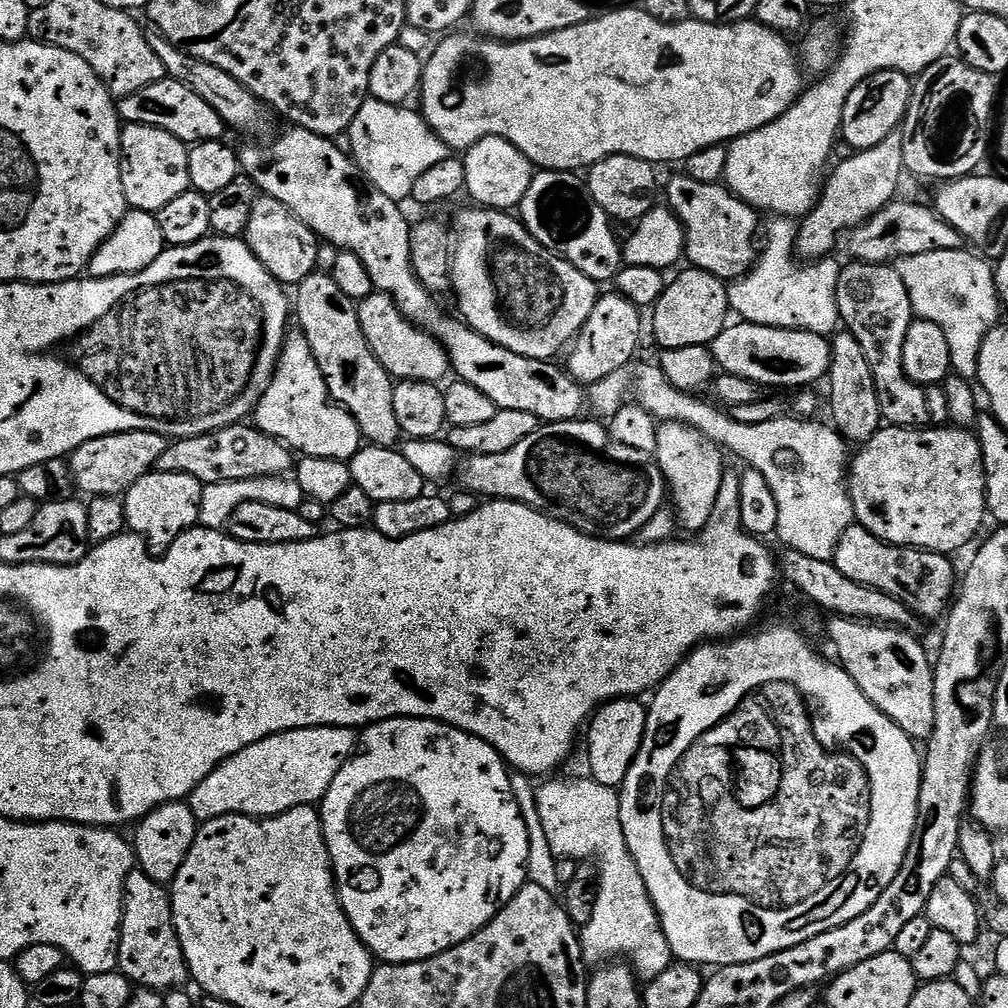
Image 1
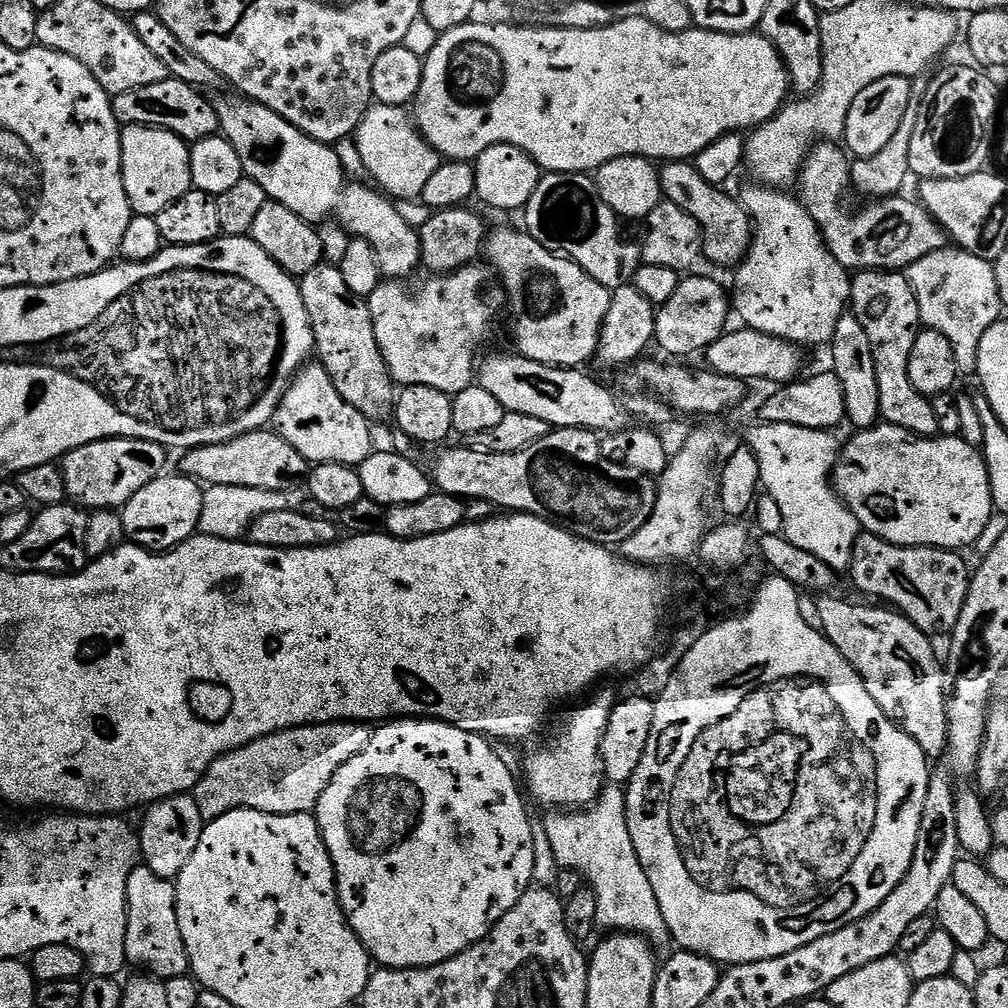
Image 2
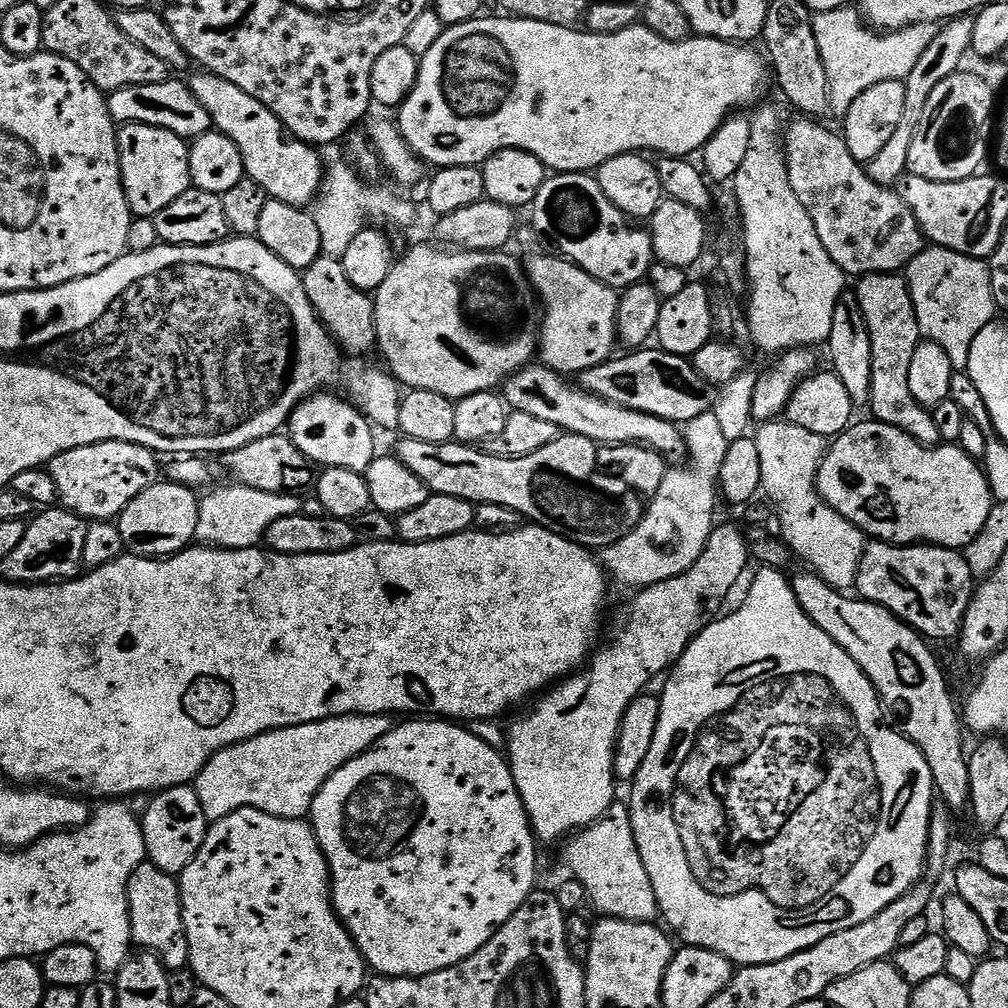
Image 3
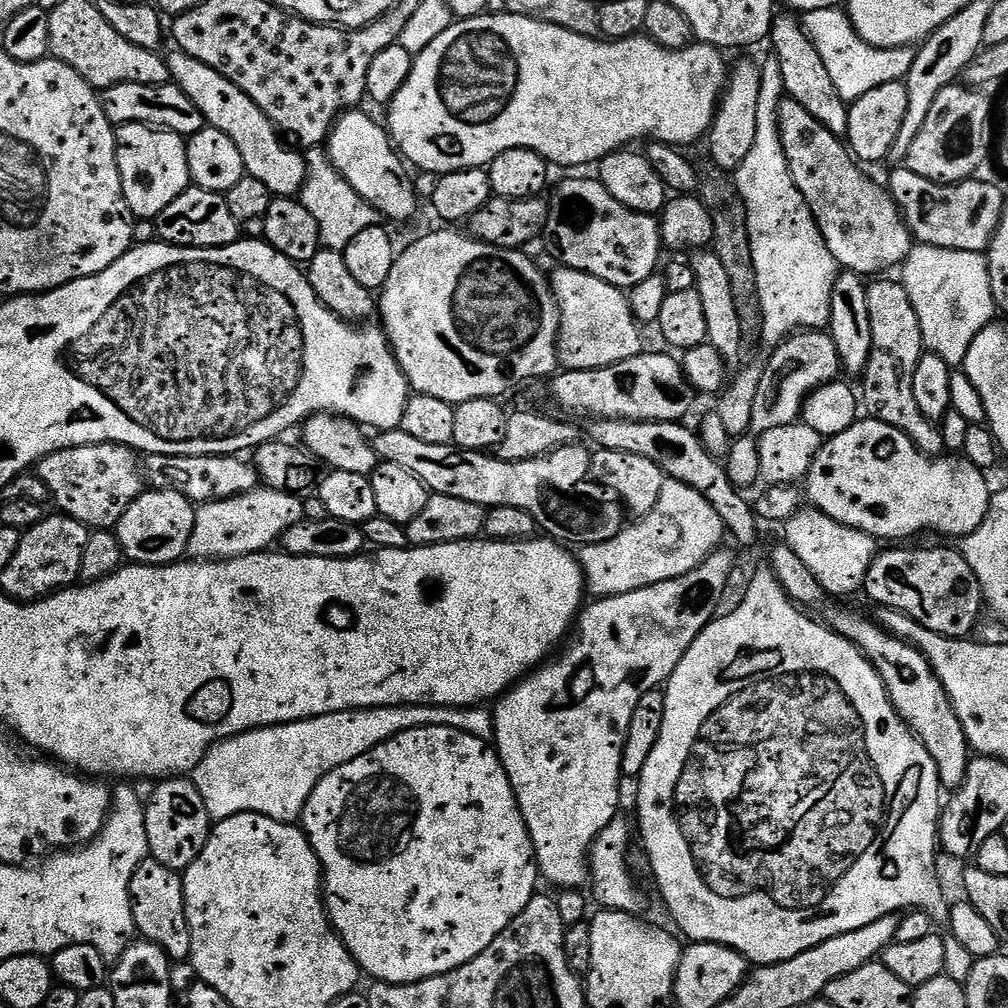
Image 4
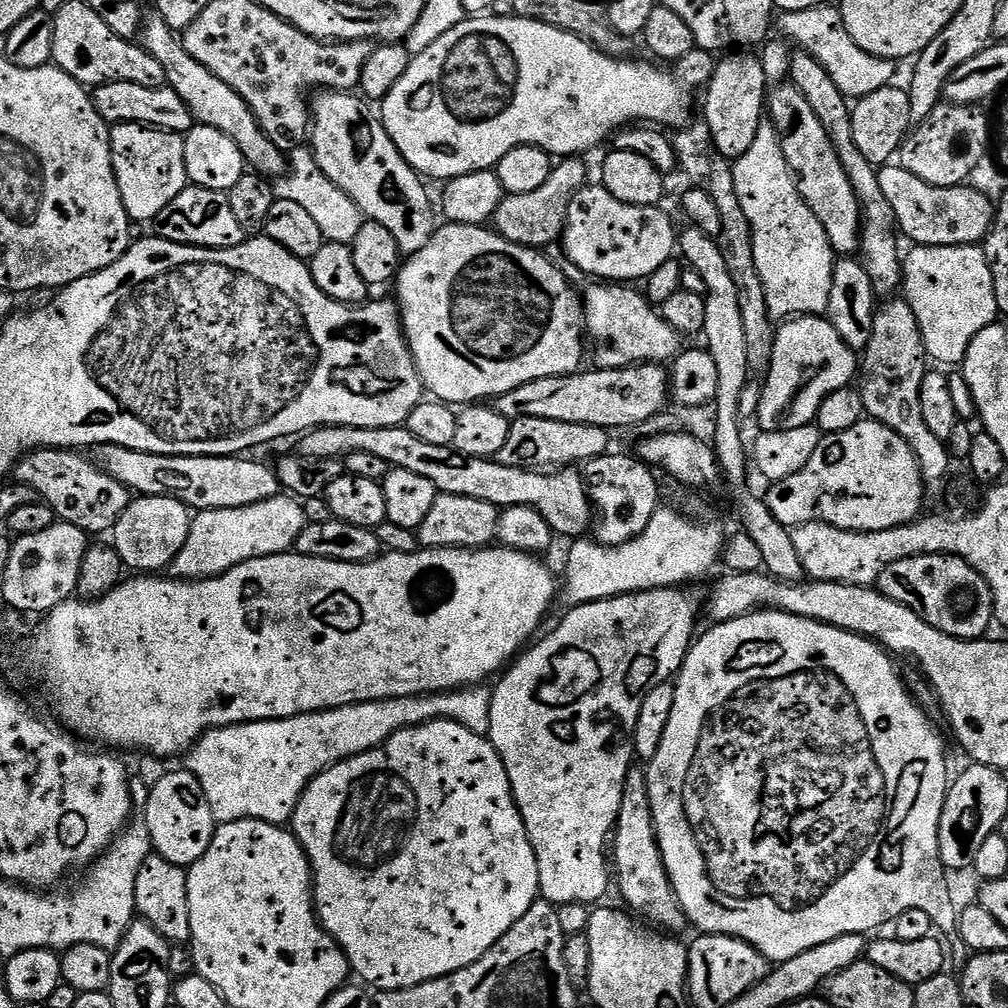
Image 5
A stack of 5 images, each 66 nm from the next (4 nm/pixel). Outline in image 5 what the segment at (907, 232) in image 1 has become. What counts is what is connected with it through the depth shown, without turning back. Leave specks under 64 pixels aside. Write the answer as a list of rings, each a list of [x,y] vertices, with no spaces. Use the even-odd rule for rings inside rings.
[[[791,82],[775,85],[767,93],[766,116],[777,130],[781,140],[782,152],[796,179],[796,186],[810,210],[814,210],[814,218],[822,222],[822,228],[832,243],[832,250],[837,254],[856,254],[860,252],[860,233],[862,217],[860,203],[850,186],[850,178],[846,178],[846,170],[842,170],[842,162],[838,162],[838,154],[826,134],[822,130],[822,122],[818,122],[818,114],[810,110],[810,102],[802,98],[802,90]]]

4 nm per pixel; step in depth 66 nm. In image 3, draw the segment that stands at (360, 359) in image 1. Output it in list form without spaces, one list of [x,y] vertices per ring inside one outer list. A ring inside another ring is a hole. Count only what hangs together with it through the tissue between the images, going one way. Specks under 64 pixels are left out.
[[[323,254],[311,266],[303,269],[302,279],[306,298],[310,298],[316,316],[323,322],[337,345],[349,357],[367,357],[369,355],[367,352],[377,347],[376,305],[373,297],[367,292],[358,290],[358,286],[354,286],[354,282],[346,278],[346,270],[340,259]]]

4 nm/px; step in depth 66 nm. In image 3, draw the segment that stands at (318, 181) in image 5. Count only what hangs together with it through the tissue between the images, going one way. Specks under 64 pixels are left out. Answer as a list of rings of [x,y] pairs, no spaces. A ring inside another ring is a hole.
[[[339,141],[330,143],[323,147],[321,160],[324,166],[323,182],[320,191],[312,206],[312,213],[318,225],[318,234],[321,235],[322,254],[325,256],[340,259],[344,256],[347,247],[351,245],[351,240],[355,235],[368,226],[368,223],[380,224],[385,216],[392,224],[397,224],[400,228],[412,228],[416,224],[416,208],[408,200],[403,200],[400,196],[387,196],[380,186],[366,184],[362,179],[363,175],[357,170],[356,166],[350,161],[347,149]]]

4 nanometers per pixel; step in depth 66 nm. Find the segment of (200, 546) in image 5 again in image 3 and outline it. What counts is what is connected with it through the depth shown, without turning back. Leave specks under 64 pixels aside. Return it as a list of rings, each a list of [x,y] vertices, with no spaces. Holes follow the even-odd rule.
[[[239,482],[229,485],[229,488],[213,487],[207,493],[209,496],[205,495],[200,501],[196,540],[201,545],[213,548],[255,548],[265,539],[267,530],[278,518],[300,512],[299,495],[270,494]]]

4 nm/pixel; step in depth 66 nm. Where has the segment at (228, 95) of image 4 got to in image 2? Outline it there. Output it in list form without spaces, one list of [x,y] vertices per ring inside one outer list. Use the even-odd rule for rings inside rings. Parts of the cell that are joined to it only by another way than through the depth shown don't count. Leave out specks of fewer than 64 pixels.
[[[231,95],[215,101],[219,135],[238,150],[245,177],[258,182],[258,186],[266,190],[269,200],[277,200],[286,206],[286,210],[294,210],[298,218],[313,226],[333,220],[350,237],[365,240],[374,250],[385,279],[406,280],[416,268],[419,269],[419,231],[402,218],[391,199],[367,183],[350,182],[333,145],[310,138],[302,130],[290,126],[286,118],[258,102]]]

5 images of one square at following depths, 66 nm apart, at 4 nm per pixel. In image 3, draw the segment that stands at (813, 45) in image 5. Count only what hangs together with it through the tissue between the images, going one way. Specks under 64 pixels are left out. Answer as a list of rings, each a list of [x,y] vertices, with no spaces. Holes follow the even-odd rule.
[[[849,6],[838,10],[826,10],[813,15],[814,38],[818,38],[818,50],[822,54],[822,66],[826,66],[826,78],[830,82],[830,109],[842,118],[854,106],[854,98],[859,98],[870,86],[878,86],[878,82],[891,80],[905,81],[922,58],[926,46],[934,42],[938,28],[936,24],[911,24],[909,28],[900,28],[896,32],[885,32],[869,26],[863,15]]]

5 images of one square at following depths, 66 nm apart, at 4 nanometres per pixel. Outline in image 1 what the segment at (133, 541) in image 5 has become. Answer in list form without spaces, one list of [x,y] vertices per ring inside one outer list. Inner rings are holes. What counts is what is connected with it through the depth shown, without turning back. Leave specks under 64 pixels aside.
[[[147,472],[123,493],[127,531],[143,536],[153,549],[168,549],[180,535],[199,525],[203,489],[198,478],[190,478],[190,474]]]

